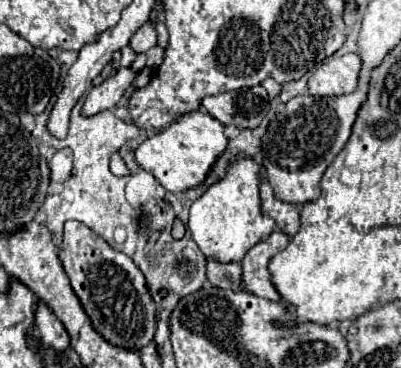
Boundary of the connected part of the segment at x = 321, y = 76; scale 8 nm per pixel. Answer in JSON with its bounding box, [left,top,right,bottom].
[308,54,362,96]

